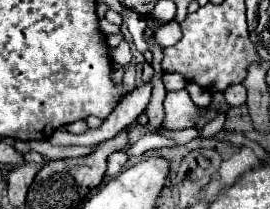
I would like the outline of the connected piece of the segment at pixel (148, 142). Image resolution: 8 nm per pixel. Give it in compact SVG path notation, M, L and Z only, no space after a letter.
M149 132L149 134L145 134L139 142L131 144L131 146L127 148L127 154L129 154L129 156L141 156L141 154L145 154L145 152L149 152L149 150L173 148L174 146L176 146L176 143L173 138L167 138L167 136L159 134L159 132Z

